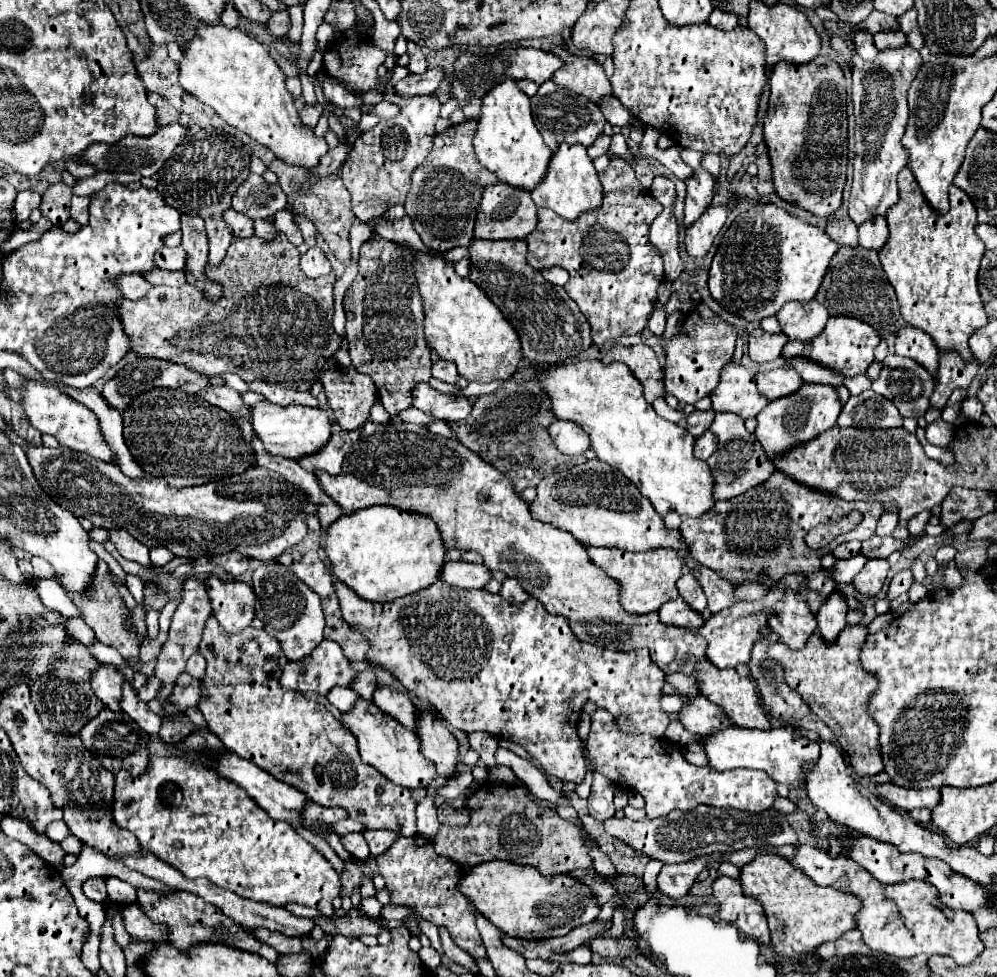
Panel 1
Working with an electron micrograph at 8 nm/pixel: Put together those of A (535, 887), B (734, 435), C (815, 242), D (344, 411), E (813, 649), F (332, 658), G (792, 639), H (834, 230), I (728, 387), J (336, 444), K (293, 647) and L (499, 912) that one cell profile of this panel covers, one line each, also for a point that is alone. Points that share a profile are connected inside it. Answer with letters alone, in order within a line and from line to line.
A L
B
C
D
E
F
G
H
I
J
K

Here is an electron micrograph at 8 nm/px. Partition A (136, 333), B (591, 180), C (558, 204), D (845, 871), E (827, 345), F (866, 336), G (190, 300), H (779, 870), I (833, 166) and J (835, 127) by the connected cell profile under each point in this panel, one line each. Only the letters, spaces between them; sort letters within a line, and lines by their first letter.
A G
B C
D
E F
H
I J

